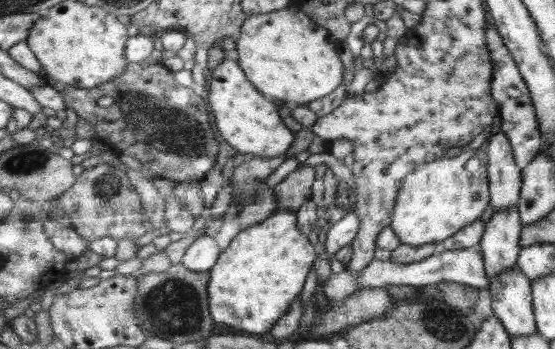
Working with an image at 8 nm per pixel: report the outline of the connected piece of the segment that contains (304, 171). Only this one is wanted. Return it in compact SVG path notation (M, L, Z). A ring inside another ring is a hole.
M300 162L297 168L275 186L276 207L296 211L306 200L311 199L311 188L316 179L316 168Z

